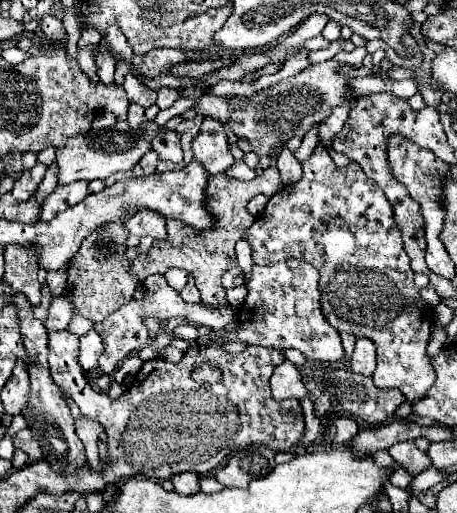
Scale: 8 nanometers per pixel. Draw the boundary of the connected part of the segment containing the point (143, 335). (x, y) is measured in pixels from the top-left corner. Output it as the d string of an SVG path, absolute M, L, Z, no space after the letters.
M147 276L141 284L139 284L139 290L135 292L135 298L131 302L127 302L125 306L121 306L115 314L109 314L103 322L95 324L95 330L99 332L99 336L103 338L103 354L99 358L99 372L103 374L111 374L115 370L115 366L131 352L137 352L145 346L145 342L149 342L149 330L147 326L143 324L143 318L145 316L153 316L161 322L169 320L169 318L175 318L175 316L183 316L183 318L189 318L189 322L193 322L195 326L203 324L203 326L209 326L213 330L221 330L225 328L229 322L237 320L235 318L235 308L221 308L221 310L211 310L209 306L203 306L203 304L187 304L181 300L179 292L173 290L167 280L163 276Z

